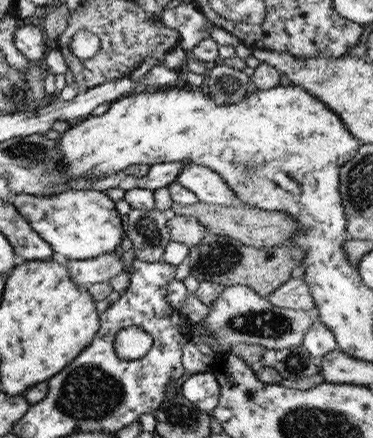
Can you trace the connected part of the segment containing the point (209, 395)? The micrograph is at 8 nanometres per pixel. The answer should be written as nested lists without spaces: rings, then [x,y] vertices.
[[[208,370],[186,375],[179,382],[178,391],[200,411],[208,414],[215,408],[220,395],[217,379]]]

